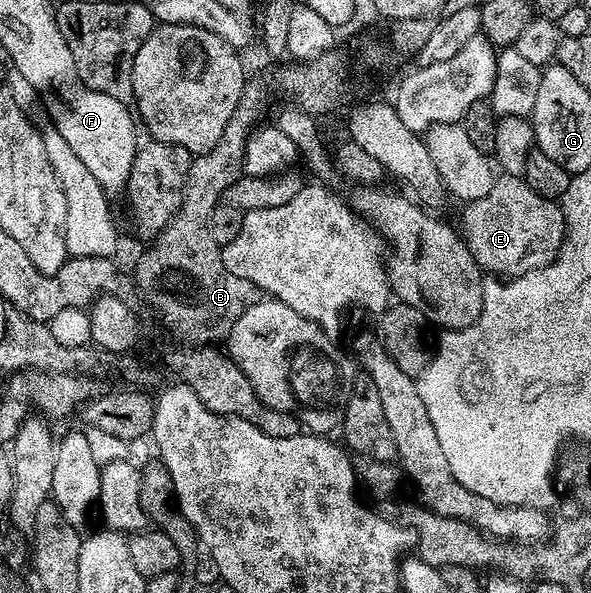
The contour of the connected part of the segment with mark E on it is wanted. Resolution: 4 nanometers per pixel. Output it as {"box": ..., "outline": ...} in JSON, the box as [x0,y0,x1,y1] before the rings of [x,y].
{"box":[460,175,566,278],"outline":[[[499,175],[484,198],[471,200],[463,208],[466,209],[462,212],[460,235],[479,268],[494,278],[523,276],[548,266],[556,258],[562,239],[566,236],[561,203],[536,194],[536,190],[532,190],[532,186],[528,186],[521,176]]]}

